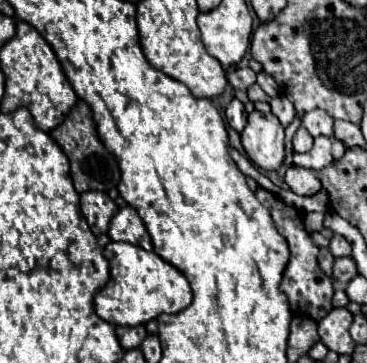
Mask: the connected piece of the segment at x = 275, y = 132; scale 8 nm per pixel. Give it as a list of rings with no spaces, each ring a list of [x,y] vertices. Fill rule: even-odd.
[[[251,112],[247,126],[241,132],[241,144],[251,162],[263,170],[277,170],[285,158],[283,126],[269,112]]]

